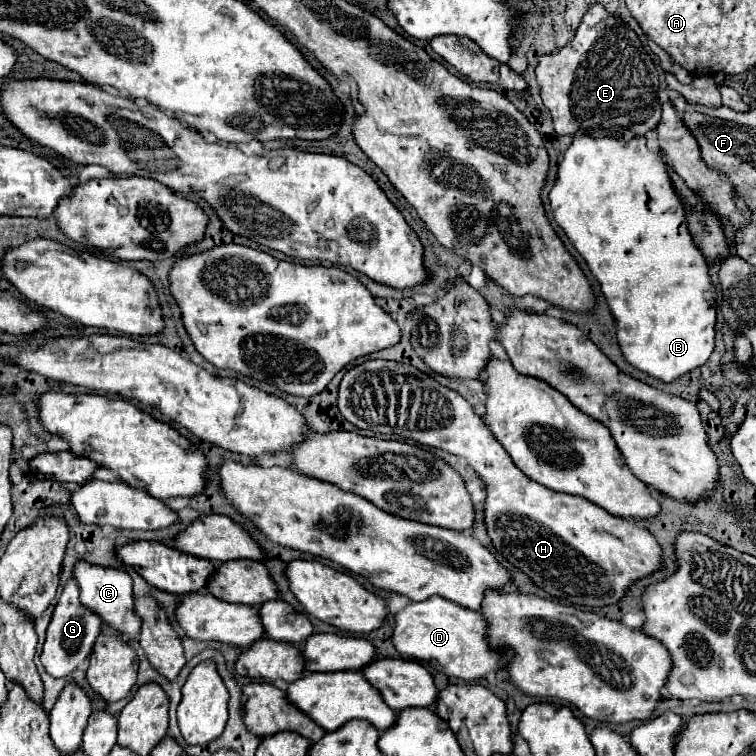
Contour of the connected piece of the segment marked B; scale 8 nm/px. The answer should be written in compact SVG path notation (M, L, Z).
M575 136L571 146L565 150L565 158L559 162L557 180L549 192L549 200L555 222L583 256L601 286L615 318L617 340L625 360L633 368L663 382L673 382L703 366L713 352L715 308L709 300L715 292L709 282L707 264L701 252L691 244L689 230L685 228L683 206L679 196L673 192L665 164L659 154L645 146L645 138L641 136L625 142L617 138Z

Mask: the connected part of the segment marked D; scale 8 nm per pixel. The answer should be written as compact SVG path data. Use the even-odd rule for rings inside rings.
M431 596L423 602L411 602L405 610L395 614L393 646L401 656L429 662L447 676L475 680L501 668L501 658L485 640L485 626L487 624L479 612L441 600L441 596Z

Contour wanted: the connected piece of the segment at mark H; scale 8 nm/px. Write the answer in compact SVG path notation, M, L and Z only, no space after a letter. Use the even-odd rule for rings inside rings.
M367 360L349 368L339 384L337 406L341 416L361 430L369 430L373 434L395 434L417 444L439 448L465 458L485 484L485 526L495 550L553 598L579 606L615 604L631 582L655 572L661 566L661 548L643 524L613 516L581 496L561 494L527 478L513 464L505 448L495 440L495 436L487 430L483 420L473 412L471 404L459 392L441 386L429 374L417 370L411 364Z

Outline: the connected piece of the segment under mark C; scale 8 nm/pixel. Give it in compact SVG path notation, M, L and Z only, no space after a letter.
M77 562L73 572L79 588L81 588L81 604L101 616L101 620L115 630L121 636L135 638L141 630L141 618L133 612L133 588L131 588L131 576L121 570L109 570L109 568L97 568L87 562Z

